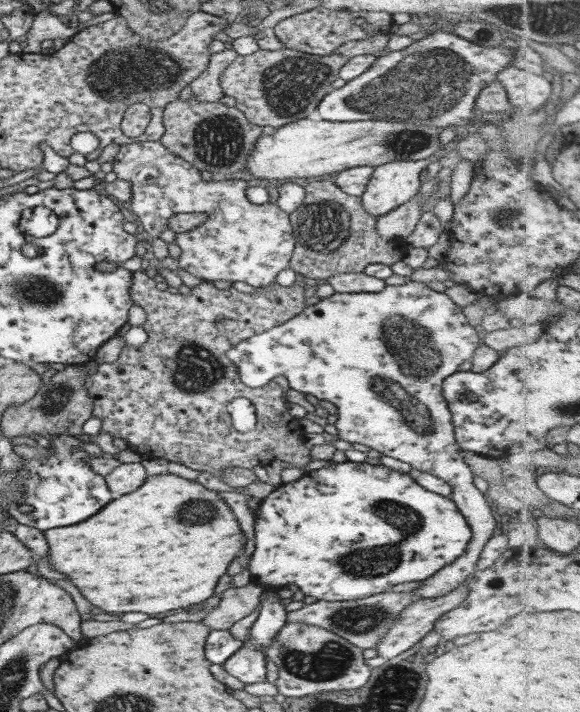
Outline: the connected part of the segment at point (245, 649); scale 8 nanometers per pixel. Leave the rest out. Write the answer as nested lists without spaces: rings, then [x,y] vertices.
[[[243,646],[223,665],[228,674],[244,685],[265,682],[268,659],[252,646]]]

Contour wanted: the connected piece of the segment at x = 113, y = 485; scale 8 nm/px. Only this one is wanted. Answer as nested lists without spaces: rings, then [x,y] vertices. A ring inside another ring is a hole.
[[[122,463],[105,476],[105,481],[114,497],[119,497],[140,488],[147,476],[142,463]]]

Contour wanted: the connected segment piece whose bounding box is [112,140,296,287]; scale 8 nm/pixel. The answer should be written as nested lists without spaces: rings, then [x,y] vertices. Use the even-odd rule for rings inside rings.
[[[144,141],[122,145],[114,157],[113,172],[118,179],[130,182],[132,199],[128,206],[137,224],[142,227],[153,238],[169,228],[170,218],[174,214],[182,213],[205,213],[208,215],[206,224],[197,226],[182,234],[176,233],[175,244],[182,249],[179,266],[201,278],[203,281],[214,282],[215,280],[226,280],[226,282],[246,282],[253,287],[264,287],[272,284],[276,276],[289,267],[290,259],[296,249],[293,234],[294,226],[290,225],[289,215],[280,210],[276,204],[266,202],[265,204],[252,204],[246,198],[246,190],[252,184],[250,179],[224,179],[205,182],[202,180],[201,172],[192,166],[187,160],[172,154],[160,141]]]

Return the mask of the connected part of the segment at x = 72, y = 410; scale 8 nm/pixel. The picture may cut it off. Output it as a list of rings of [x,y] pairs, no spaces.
[[[85,364],[66,365],[64,370],[57,371],[49,382],[43,384],[40,390],[22,406],[12,406],[6,410],[2,418],[2,434],[10,438],[12,444],[16,436],[39,434],[49,438],[50,435],[61,435],[66,432],[78,435],[82,432],[82,424],[93,416],[93,398],[87,393],[85,380],[87,372]]]

